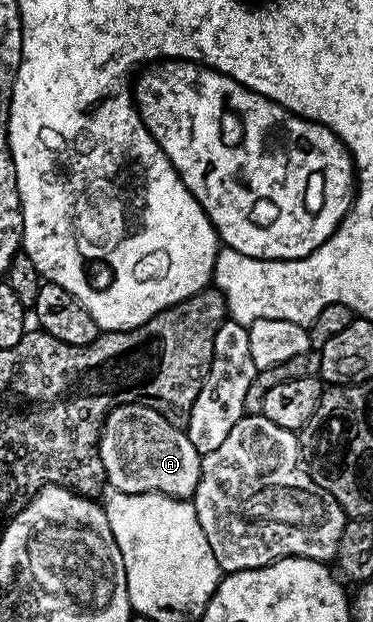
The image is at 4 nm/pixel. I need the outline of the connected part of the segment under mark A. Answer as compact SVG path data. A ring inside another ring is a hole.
M122 402L108 411L100 428L100 459L107 485L127 494L168 494L171 498L188 500L198 488L201 455L181 427L170 424L154 408L142 402Z

